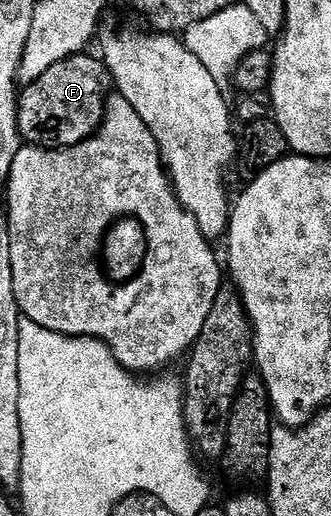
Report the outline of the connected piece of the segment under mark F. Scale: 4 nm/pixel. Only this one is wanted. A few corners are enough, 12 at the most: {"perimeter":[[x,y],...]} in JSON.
{"perimeter":[[91,53],[19,97],[19,138],[72,147],[98,131],[113,84]]}

